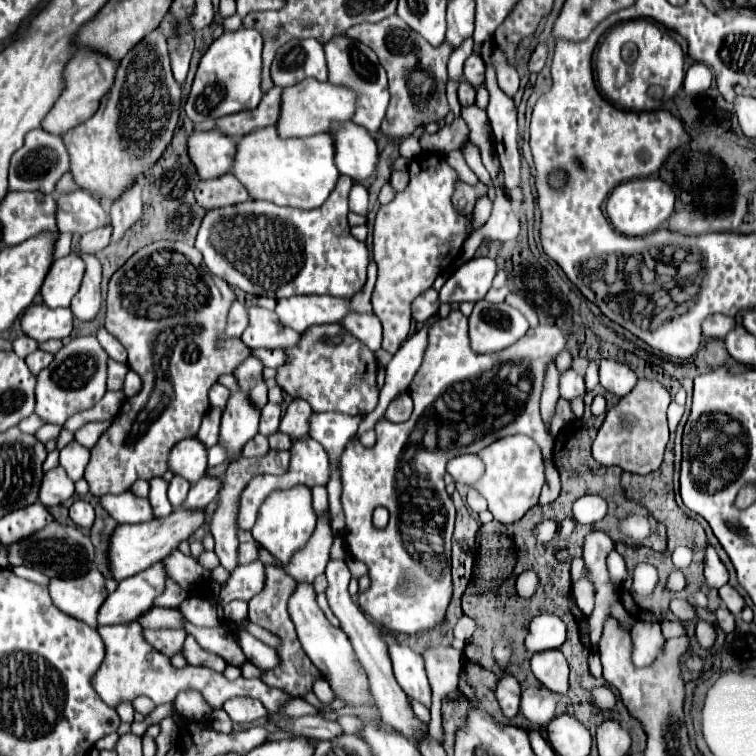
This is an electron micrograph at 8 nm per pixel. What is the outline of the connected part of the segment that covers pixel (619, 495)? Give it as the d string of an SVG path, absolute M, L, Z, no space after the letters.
M589 410L585 414L585 418L567 422L565 428L555 438L555 466L557 466L559 474L563 476L561 484L569 484L569 500L575 500L575 498L585 496L585 494L599 494L603 500L607 500L607 504L609 504L607 518L601 520L599 524L595 524L593 528L605 530L613 540L619 540L621 538L621 534L619 534L621 516L627 516L629 512L647 512L647 510L625 498L625 492L621 488L621 468L601 466L599 462L593 460L591 442L599 430L599 424L601 424L601 418L595 418L593 414L589 414Z

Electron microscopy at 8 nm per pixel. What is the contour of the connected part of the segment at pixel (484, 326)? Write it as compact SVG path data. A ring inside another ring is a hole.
M479 300L469 316L469 340L477 354L499 352L515 344L529 330L527 320L507 302L489 304Z

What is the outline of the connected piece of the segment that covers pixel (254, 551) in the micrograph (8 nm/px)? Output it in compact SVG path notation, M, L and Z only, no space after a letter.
M241 544L239 546L239 564L251 564L259 558L259 548L255 544Z

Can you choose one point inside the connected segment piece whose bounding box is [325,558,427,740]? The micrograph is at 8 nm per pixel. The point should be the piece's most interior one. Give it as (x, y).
(371, 651)

